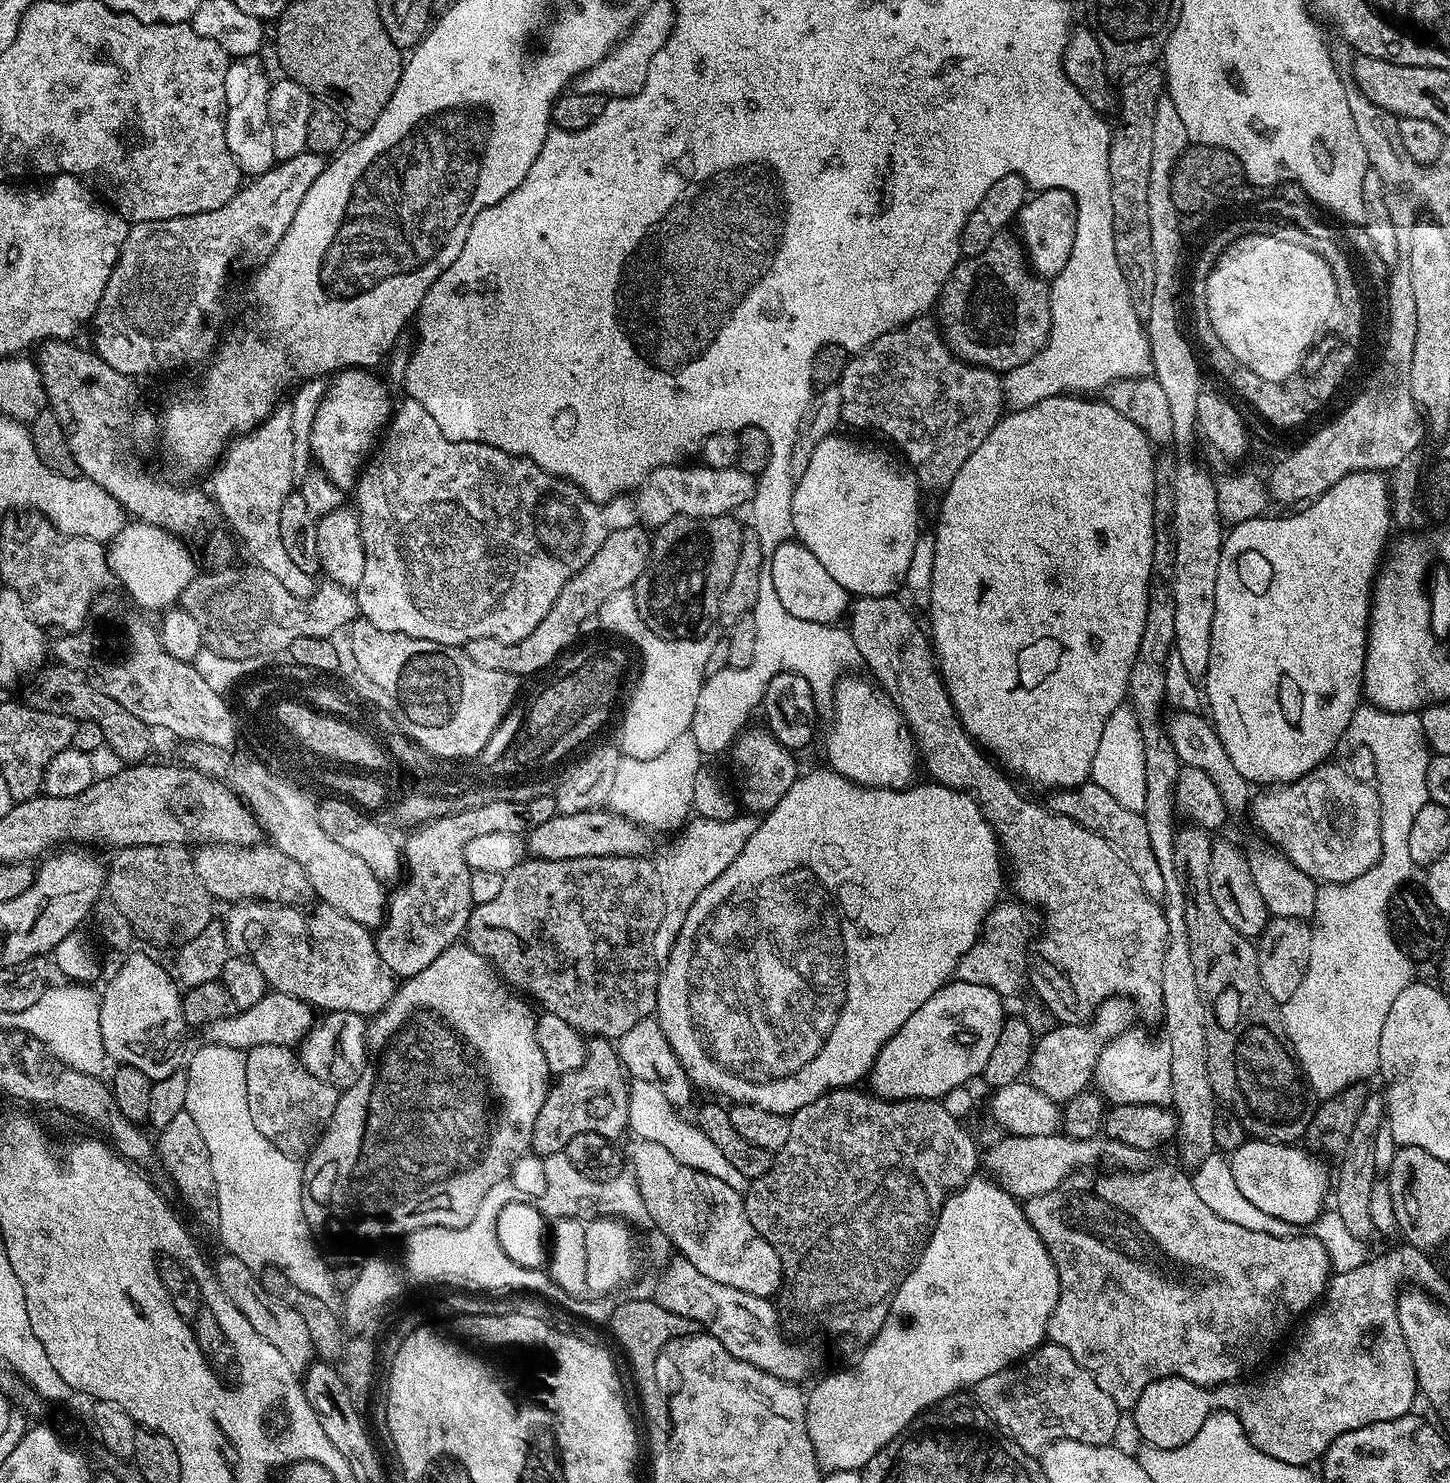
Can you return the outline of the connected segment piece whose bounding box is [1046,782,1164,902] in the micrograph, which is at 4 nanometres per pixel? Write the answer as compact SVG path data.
M1085 782L1076 788L1062 788L1051 793L1046 800L1051 811L1070 818L1076 824L1085 824L1087 828L1106 838L1110 846L1128 863L1130 870L1138 874L1138 882L1142 882L1142 890L1151 900L1160 902L1164 898L1162 882L1162 866L1158 866L1158 858L1154 858L1154 846L1150 846L1150 833L1146 830L1146 818L1143 812L1126 810L1112 795L1106 794L1102 786Z

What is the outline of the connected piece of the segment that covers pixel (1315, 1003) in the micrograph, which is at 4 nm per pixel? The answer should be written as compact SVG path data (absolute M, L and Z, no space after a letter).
M1364 702L1356 709L1354 718L1350 718L1350 726L1346 726L1344 731L1344 740L1347 743L1361 744L1364 748L1372 751L1372 760L1376 763L1376 780L1378 785L1378 795L1380 798L1380 836L1384 840L1384 854L1373 868L1366 874L1354 878L1345 884L1320 884L1316 889L1316 914L1314 923L1311 925L1312 941L1310 942L1310 958L1304 971L1302 982L1298 990L1289 1000L1283 1001L1282 1011L1284 1014L1284 1029L1288 1035L1289 1045L1296 1057L1300 1061L1300 1068L1304 1072L1304 1079L1307 1080L1309 1088L1312 1089L1313 1097L1320 1100L1328 1100L1334 1094L1346 1090L1352 1084L1368 1082L1371 1076L1375 1077L1380 1070L1380 1043L1382 1042L1382 1025L1386 1022L1386 1014L1390 1014L1390 1006L1394 1006L1394 998L1406 990L1408 984L1413 983L1412 967L1414 961L1403 948L1396 942L1395 936L1392 935L1392 929L1388 926L1388 904L1392 901L1393 896L1409 883L1408 875L1414 871L1414 865L1410 858L1410 826L1414 826L1414 817L1422 806L1429 803L1428 791L1426 790L1426 766L1430 749L1428 739L1422 730L1422 722L1419 715L1414 712L1387 712L1381 708L1375 708L1373 704Z

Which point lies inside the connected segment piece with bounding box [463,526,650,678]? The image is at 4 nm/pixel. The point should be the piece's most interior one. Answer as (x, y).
(621, 560)

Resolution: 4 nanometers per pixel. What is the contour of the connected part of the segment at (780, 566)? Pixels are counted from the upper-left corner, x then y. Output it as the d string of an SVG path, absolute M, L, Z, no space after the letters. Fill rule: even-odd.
M795 538L778 545L770 553L770 559L766 564L766 576L774 584L779 602L797 618L835 625L849 615L849 592L838 586L838 582L834 582L833 576L822 566L822 562L818 562L818 558L814 558L814 554L810 554L810 550L806 550L806 546Z

